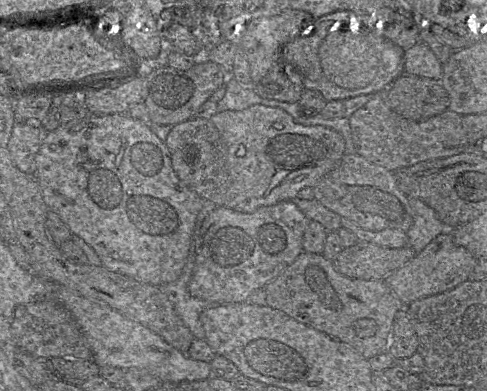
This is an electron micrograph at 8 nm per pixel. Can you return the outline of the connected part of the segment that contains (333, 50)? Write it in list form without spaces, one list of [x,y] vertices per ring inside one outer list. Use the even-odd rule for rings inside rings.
[[[350,31],[329,33],[319,47],[319,59],[324,77],[335,85],[349,90],[369,85],[378,70],[378,58],[369,40]]]

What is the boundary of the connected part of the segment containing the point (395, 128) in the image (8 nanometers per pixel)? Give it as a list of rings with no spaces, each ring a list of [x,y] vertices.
[[[387,91],[376,93],[349,117],[349,123],[356,153],[392,172],[419,162],[446,158],[468,150],[468,133],[463,126],[461,115],[448,108],[424,121],[408,120],[388,106]]]

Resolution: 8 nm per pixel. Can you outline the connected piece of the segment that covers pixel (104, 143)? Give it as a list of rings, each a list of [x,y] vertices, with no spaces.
[[[114,113],[114,114],[108,114],[108,115],[96,115],[96,114],[86,115],[82,119],[75,119],[65,125],[59,126],[58,128],[56,128],[53,131],[45,132],[43,135],[43,139],[42,139],[40,148],[39,148],[38,152],[36,153],[35,162],[36,162],[35,177],[38,181],[40,191],[43,196],[43,200],[44,200],[45,204],[47,205],[48,209],[54,211],[56,214],[59,215],[59,217],[62,219],[62,221],[68,226],[68,228],[70,229],[72,234],[78,235],[87,244],[89,244],[92,247],[92,249],[99,256],[99,258],[102,262],[102,265],[105,268],[107,268],[110,271],[120,273],[120,274],[123,274],[130,278],[133,278],[139,282],[156,285],[156,286],[163,286],[165,284],[171,283],[180,276],[180,274],[182,273],[182,270],[190,256],[191,251],[194,252],[194,235],[195,235],[195,229],[196,229],[197,216],[203,207],[204,201],[209,201],[209,200],[204,200],[203,198],[201,198],[195,191],[193,191],[192,189],[190,189],[189,187],[184,185],[184,183],[177,177],[177,175],[175,174],[175,172],[172,168],[168,148],[165,145],[165,143],[161,139],[159,139],[158,136],[151,130],[150,123],[145,123],[140,120],[133,119],[133,118],[127,116],[126,113]]]

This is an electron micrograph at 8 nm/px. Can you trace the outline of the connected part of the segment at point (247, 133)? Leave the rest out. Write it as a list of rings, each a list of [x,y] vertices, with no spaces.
[[[255,104],[240,111],[217,112],[210,118],[225,145],[225,164],[229,186],[223,206],[244,213],[253,213],[260,207],[297,198],[300,190],[314,187],[329,171],[335,168],[345,154],[343,136],[325,126],[304,126],[277,107]]]

